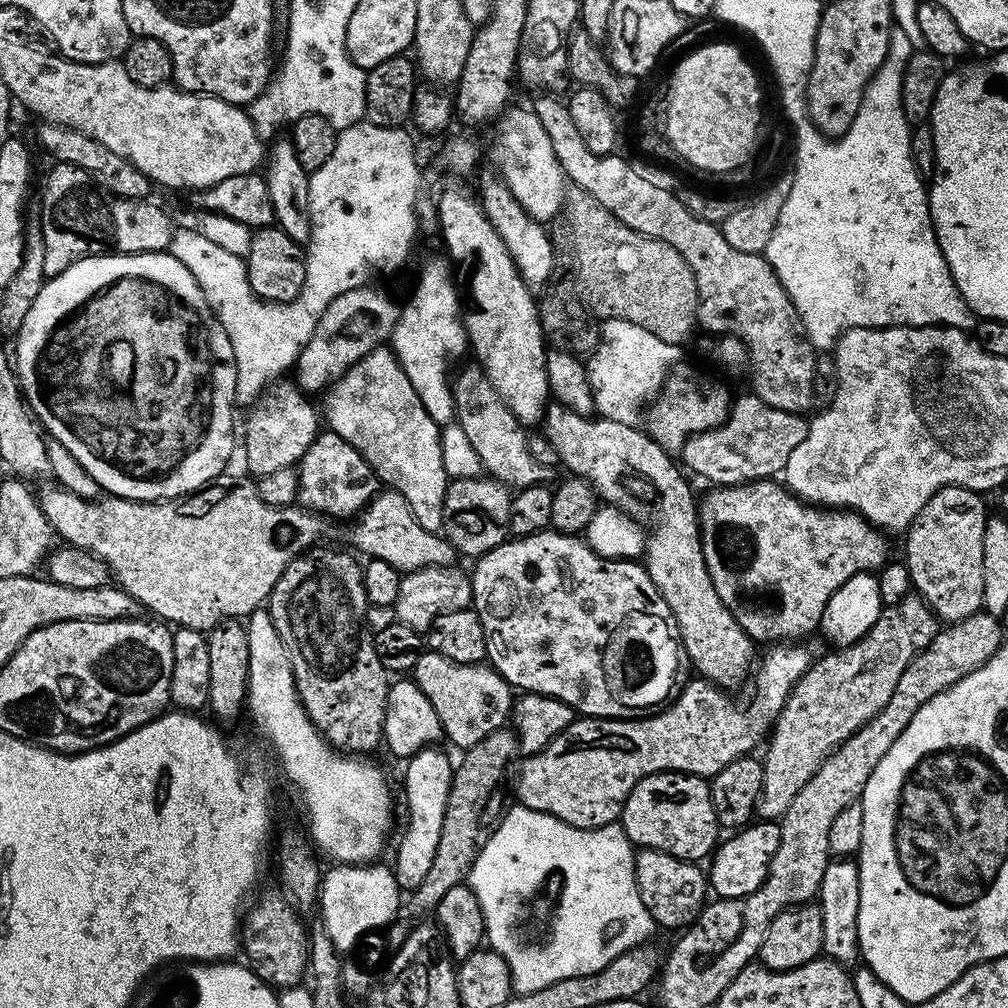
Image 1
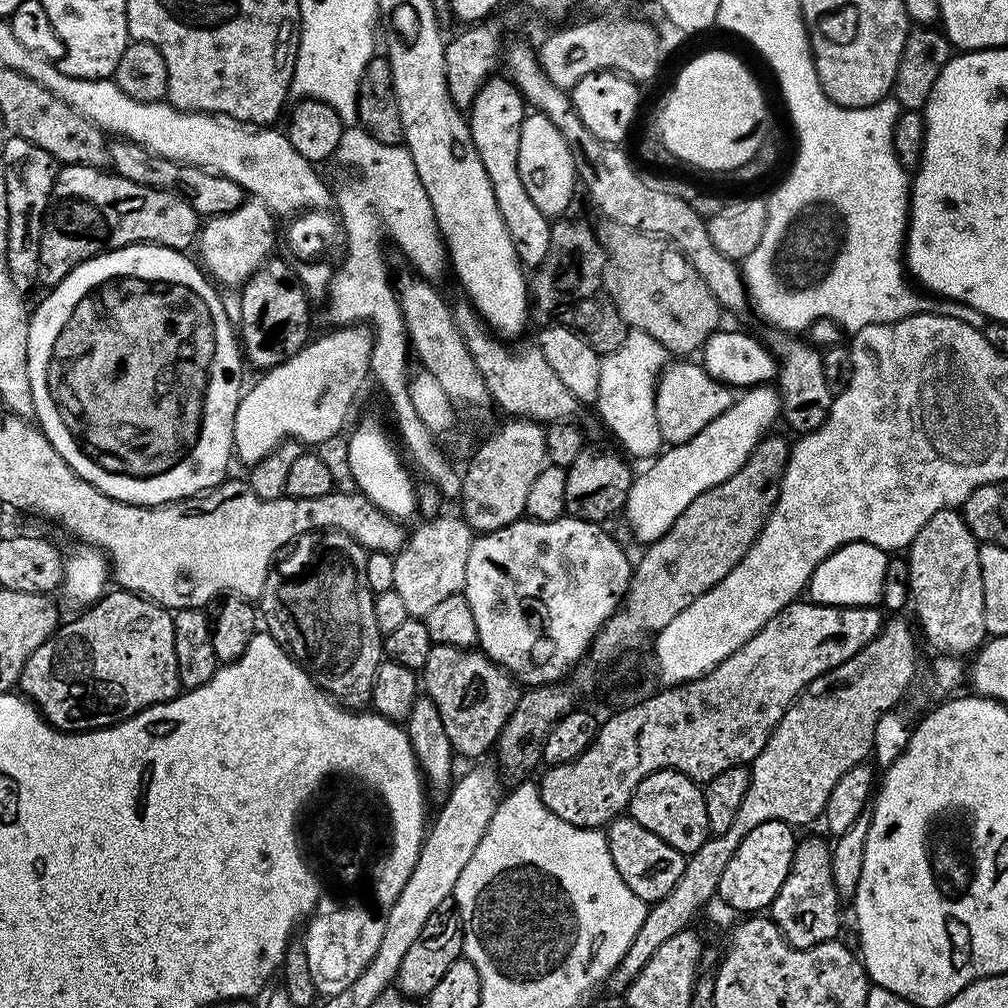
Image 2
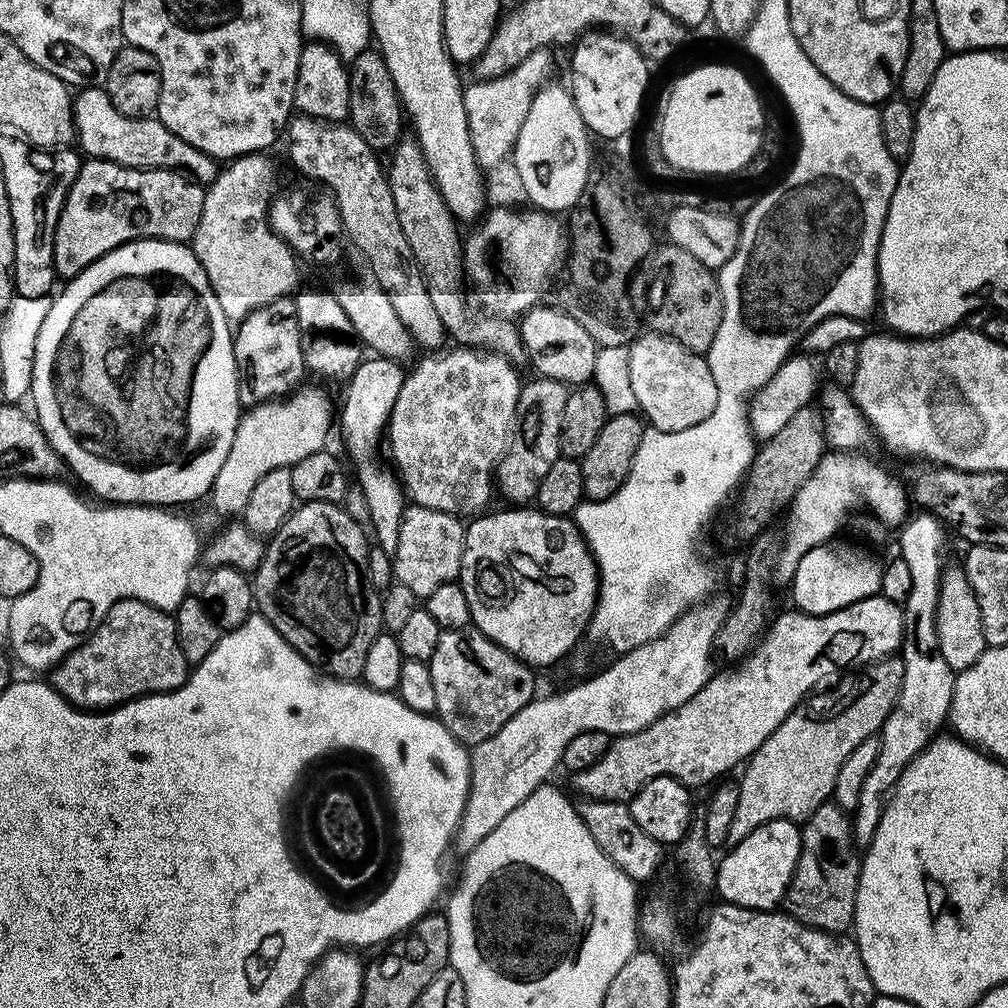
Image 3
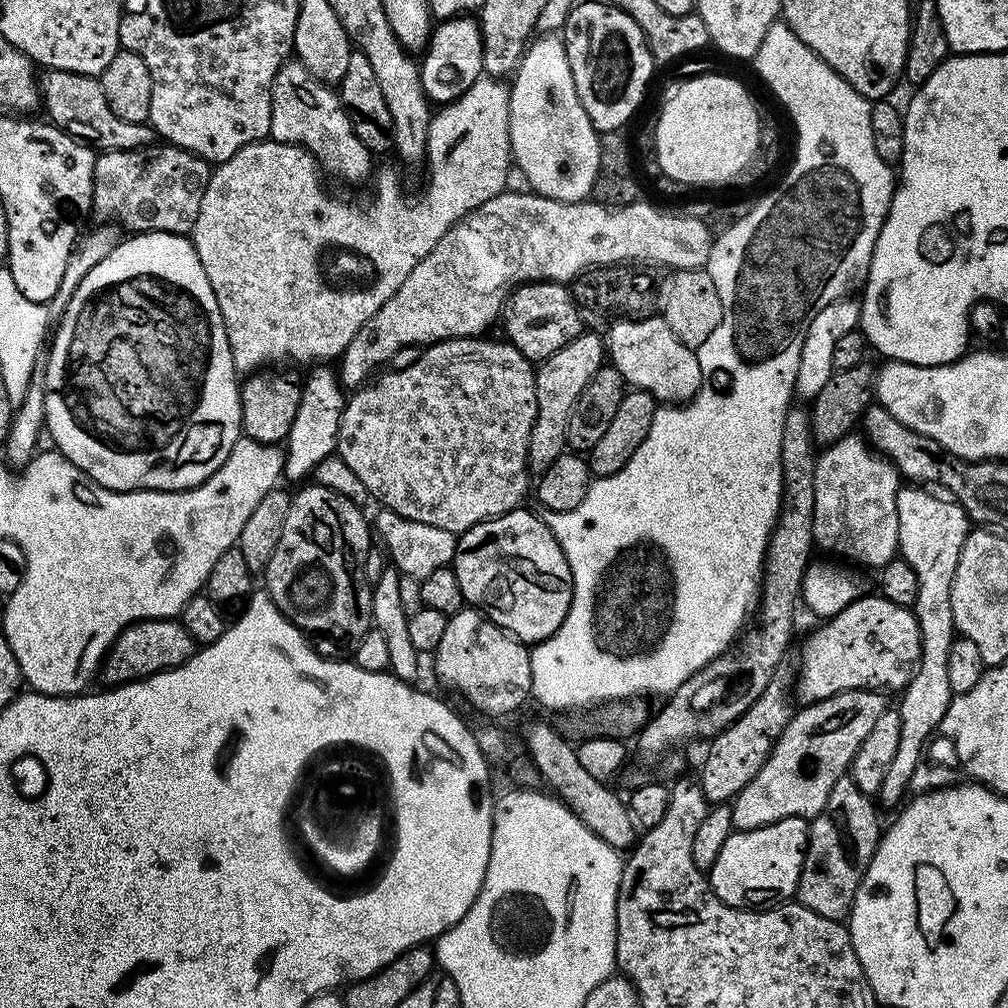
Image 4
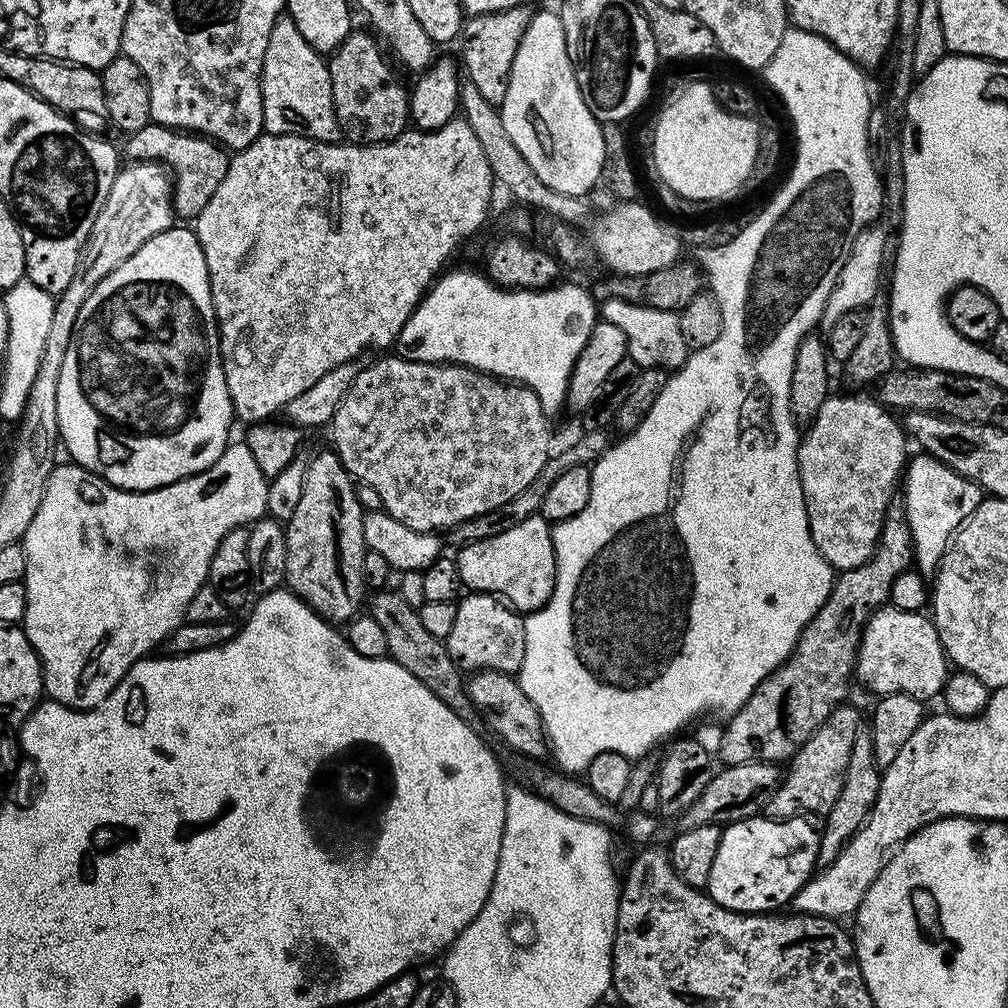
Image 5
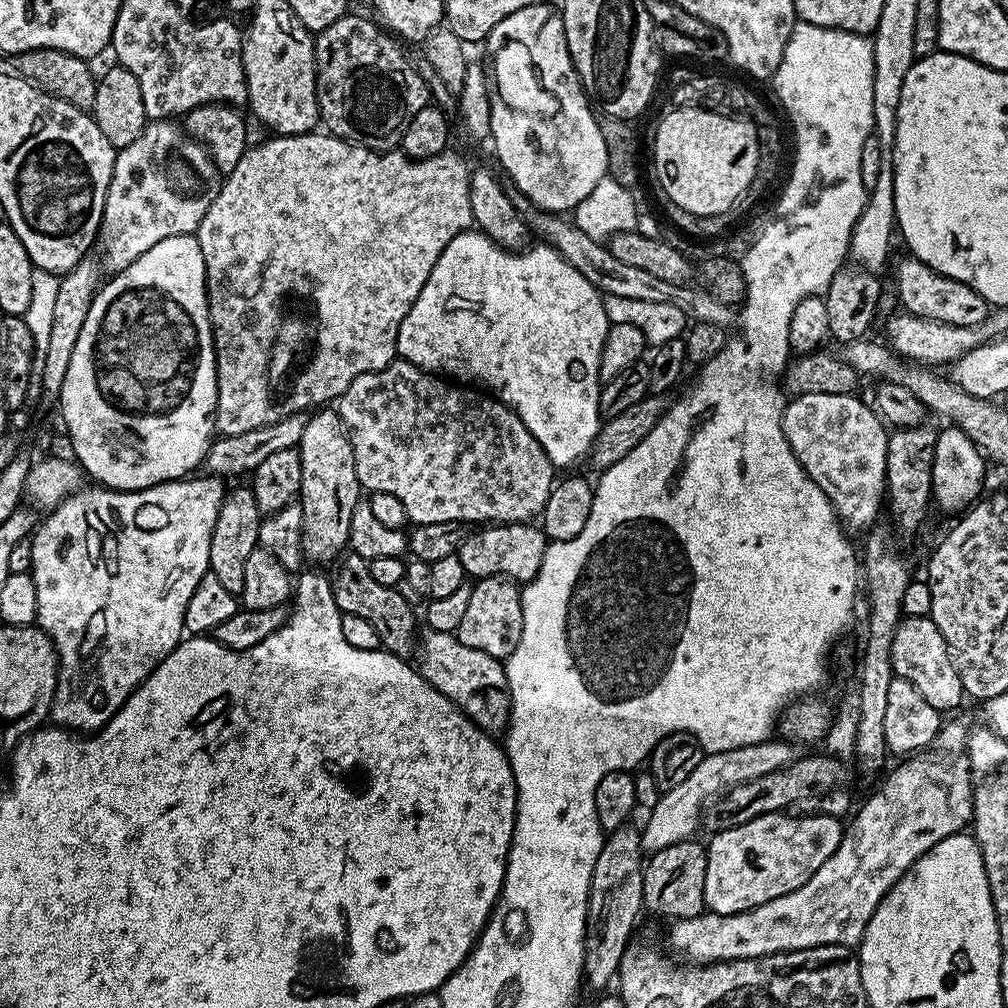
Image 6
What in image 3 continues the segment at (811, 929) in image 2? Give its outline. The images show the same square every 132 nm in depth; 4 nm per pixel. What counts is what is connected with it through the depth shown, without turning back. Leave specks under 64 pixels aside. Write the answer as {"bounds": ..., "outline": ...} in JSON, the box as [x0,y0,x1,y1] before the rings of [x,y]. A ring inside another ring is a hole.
{"bounds":[782,802,861,934],"outline":[[[835,802],[819,804],[800,828],[800,853],[788,893],[782,901],[783,911],[811,928],[844,934],[856,918],[856,895],[860,881],[861,853],[852,839],[849,813]]]}

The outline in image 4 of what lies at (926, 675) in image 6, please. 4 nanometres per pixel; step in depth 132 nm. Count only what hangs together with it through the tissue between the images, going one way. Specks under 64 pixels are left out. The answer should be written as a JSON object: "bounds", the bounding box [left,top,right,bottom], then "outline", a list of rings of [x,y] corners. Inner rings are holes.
{"bounds":[794,594,920,704],"outline":[[[865,594],[837,616],[829,616],[821,628],[816,628],[804,640],[798,659],[798,675],[794,681],[794,696],[804,704],[815,704],[840,692],[855,688],[902,690],[910,682],[920,662],[920,631],[912,608],[903,608],[879,594]]]}

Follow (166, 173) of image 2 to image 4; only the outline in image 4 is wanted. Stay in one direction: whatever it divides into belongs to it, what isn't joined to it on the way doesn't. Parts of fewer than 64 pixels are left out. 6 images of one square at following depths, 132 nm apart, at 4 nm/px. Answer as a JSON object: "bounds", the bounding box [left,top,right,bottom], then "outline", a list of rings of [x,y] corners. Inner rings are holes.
{"bounds":[39,68,153,152],"outline":[[[57,68],[45,71],[39,77],[40,99],[43,111],[48,111],[47,119],[56,127],[69,132],[77,140],[96,150],[117,152],[118,150],[134,150],[146,148],[153,143],[152,125],[122,122],[114,110],[106,102],[106,94],[102,94],[99,79],[94,76],[83,76],[77,72],[67,72]]]}

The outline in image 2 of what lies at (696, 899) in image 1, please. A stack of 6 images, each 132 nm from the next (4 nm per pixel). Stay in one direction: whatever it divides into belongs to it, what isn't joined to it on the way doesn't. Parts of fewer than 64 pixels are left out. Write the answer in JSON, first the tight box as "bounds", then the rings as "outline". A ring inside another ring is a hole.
{"bounds":[606,814,686,906],"outline":[[[621,814],[607,825],[606,835],[610,846],[612,870],[620,875],[630,890],[634,890],[637,901],[651,906],[657,904],[674,886],[678,886],[678,878],[682,878],[682,870],[686,870],[685,853],[674,850],[658,834],[650,834],[646,826],[638,826],[633,816]]]}

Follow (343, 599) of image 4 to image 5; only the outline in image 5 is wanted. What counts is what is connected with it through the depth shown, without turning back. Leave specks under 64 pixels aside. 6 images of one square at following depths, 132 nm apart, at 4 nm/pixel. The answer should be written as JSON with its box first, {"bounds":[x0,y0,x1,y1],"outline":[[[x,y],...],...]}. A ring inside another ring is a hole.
{"bounds":[284,451,366,626],"outline":[[[327,451],[307,461],[302,498],[294,510],[294,518],[286,522],[284,584],[288,591],[305,600],[323,620],[333,626],[344,626],[356,619],[361,611],[360,603],[364,600],[364,604],[366,600],[362,572],[366,551],[365,511],[356,497],[356,484],[352,477],[335,451]]]}

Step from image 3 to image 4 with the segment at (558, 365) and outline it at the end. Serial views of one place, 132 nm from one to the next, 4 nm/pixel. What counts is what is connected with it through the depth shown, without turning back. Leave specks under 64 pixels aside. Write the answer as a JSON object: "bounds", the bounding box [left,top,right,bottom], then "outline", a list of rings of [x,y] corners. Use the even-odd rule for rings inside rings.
{"bounds":[503,280,582,362],"outline":[[[538,280],[515,288],[504,302],[503,324],[507,343],[513,344],[527,360],[533,362],[542,361],[562,350],[566,342],[573,340],[582,331],[580,312],[572,300],[571,291],[552,280]]]}

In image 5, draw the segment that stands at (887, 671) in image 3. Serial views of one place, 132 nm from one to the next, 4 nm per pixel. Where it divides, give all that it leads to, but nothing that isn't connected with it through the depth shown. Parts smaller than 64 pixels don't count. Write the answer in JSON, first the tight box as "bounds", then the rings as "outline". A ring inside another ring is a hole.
{"bounds":[766,707,862,820],"outline":[[[848,707],[835,708],[827,722],[793,754],[791,760],[787,761],[780,784],[766,805],[769,817],[789,820],[792,816],[812,814],[808,812],[827,814],[834,806],[842,790],[846,762],[850,762],[850,750],[854,746],[854,738],[862,728],[859,710]]]}

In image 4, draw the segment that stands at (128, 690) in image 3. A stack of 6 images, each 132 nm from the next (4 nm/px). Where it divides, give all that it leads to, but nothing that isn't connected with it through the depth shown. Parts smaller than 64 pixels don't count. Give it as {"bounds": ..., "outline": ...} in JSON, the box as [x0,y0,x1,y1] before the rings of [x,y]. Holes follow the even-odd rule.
{"bounds":[102,618,194,686],"outline":[[[169,618],[167,620],[139,620],[137,624],[131,624],[128,628],[120,631],[120,637],[112,644],[108,655],[104,657],[102,665],[102,680],[104,676],[105,685],[119,686],[129,684],[132,680],[144,680],[155,672],[165,672],[167,668],[177,668],[184,664],[194,654],[194,641],[192,635],[184,629],[179,619]]]}

